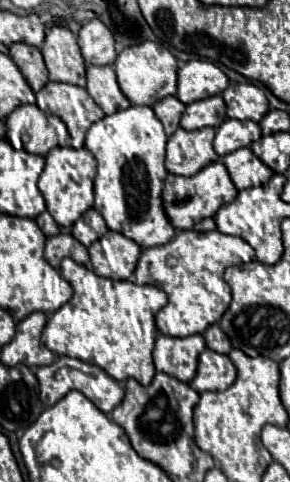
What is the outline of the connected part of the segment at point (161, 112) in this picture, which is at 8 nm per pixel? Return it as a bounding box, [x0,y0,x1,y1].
[152,96,186,136]

